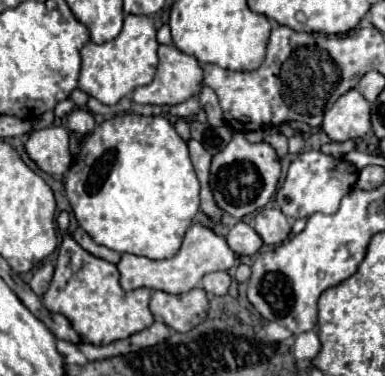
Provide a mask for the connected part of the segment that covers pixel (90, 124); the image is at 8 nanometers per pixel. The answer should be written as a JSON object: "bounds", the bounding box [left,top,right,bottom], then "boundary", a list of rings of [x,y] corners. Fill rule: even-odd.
{"bounds":[67,107,95,135],"boundary":[[[77,107],[77,109],[73,109],[67,115],[67,125],[69,125],[71,131],[77,131],[81,135],[87,135],[95,127],[95,119],[93,119],[93,115],[87,109],[79,109]]]}

